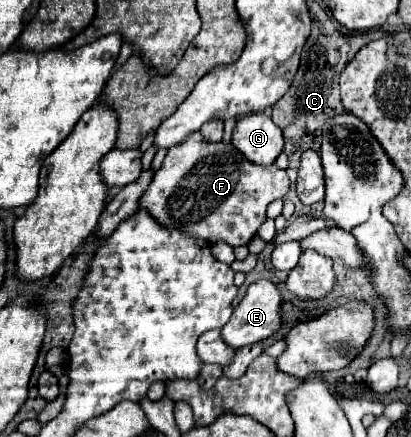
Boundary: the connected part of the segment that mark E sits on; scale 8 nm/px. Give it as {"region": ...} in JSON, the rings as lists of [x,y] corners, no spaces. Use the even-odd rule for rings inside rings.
{"region":[[[258,280],[258,282],[250,284],[246,290],[246,296],[234,308],[232,318],[228,320],[226,326],[222,326],[222,330],[220,330],[222,340],[234,350],[242,348],[246,344],[256,344],[260,340],[266,340],[280,328],[280,302],[282,302],[280,292],[276,290],[272,280]]]}

